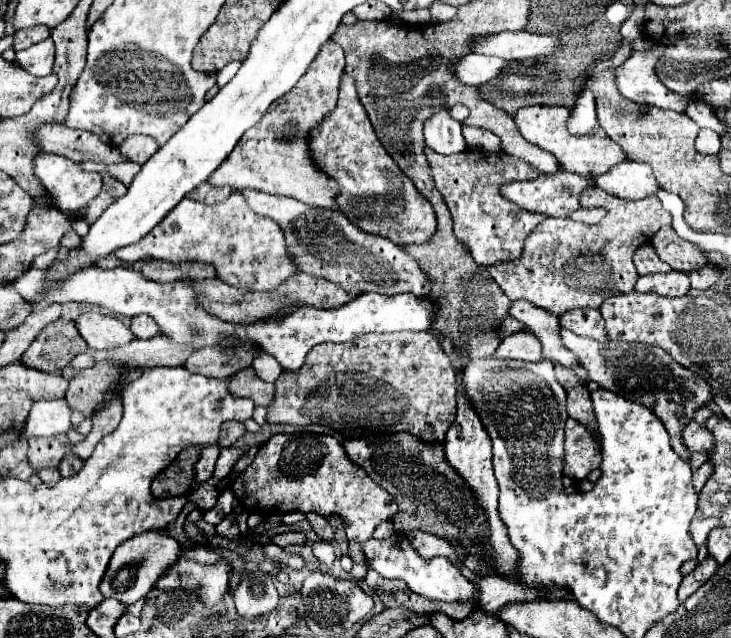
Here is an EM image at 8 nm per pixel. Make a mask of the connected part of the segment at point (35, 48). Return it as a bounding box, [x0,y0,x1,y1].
[15,39,55,75]

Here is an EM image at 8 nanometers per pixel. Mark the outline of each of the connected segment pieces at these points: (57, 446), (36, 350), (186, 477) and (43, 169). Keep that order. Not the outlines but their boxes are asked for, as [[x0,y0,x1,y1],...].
[[29,435,71,485],[21,319,85,373],[153,449,199,497],[33,153,103,217]]

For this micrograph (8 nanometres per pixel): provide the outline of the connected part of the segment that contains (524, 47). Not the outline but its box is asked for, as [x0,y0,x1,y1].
[471,31,559,61]

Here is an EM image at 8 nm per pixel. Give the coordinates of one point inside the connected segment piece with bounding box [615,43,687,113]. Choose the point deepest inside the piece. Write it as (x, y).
(636, 80)

